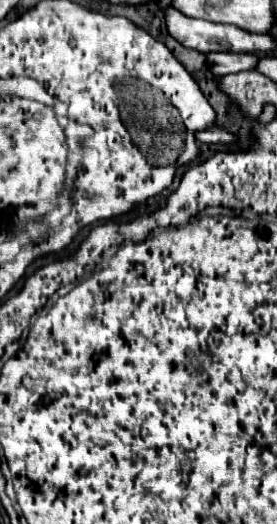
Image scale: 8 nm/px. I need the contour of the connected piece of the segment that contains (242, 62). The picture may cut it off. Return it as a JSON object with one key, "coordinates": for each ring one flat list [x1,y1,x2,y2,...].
{"coordinates":[[209,53,207,61,211,61,211,71,215,75,229,75,255,69,259,57,253,53]]}

